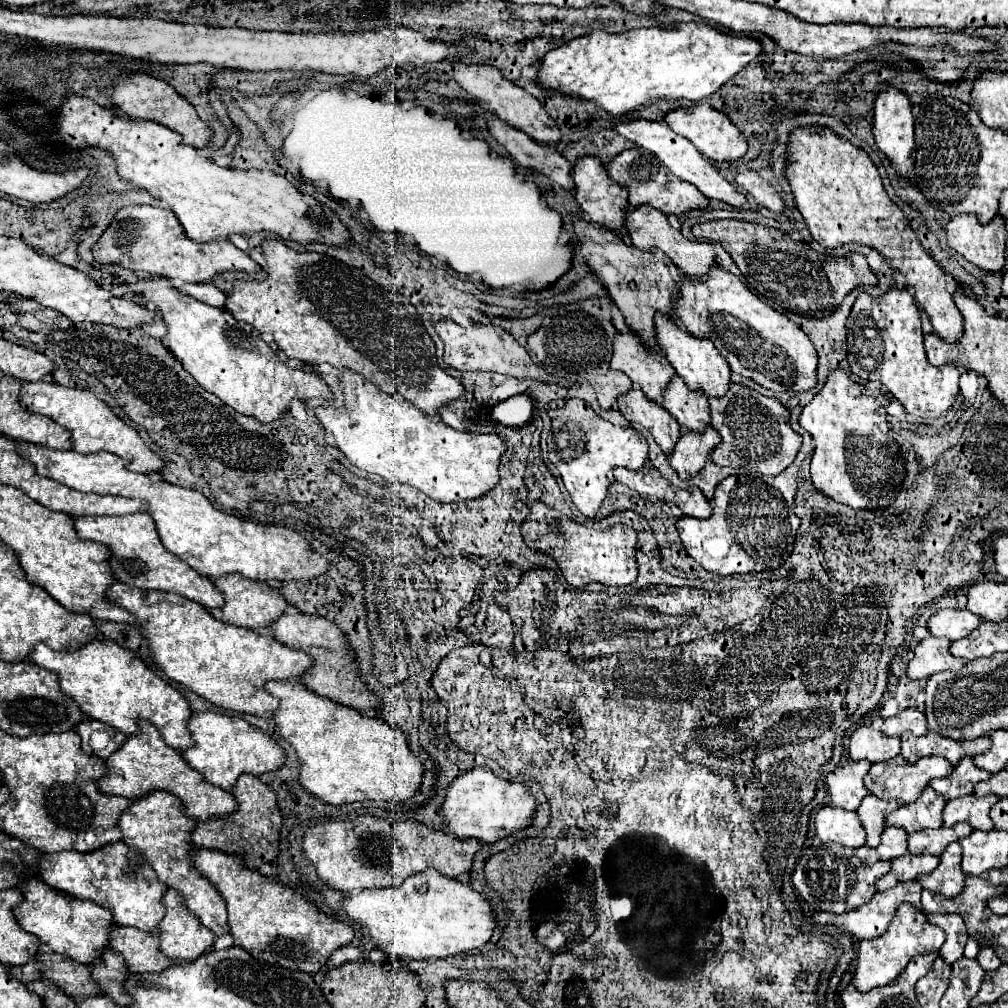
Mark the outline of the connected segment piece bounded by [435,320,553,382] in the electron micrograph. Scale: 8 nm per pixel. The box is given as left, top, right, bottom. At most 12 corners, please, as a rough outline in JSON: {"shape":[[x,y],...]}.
{"shape":[[435,324],[455,370],[553,382],[501,326]]}

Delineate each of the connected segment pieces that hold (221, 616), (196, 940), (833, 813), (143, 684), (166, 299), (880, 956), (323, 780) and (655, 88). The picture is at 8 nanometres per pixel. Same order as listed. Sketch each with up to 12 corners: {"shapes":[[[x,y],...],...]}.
{"shapes":[[[221,576],[221,622],[269,628],[289,606],[267,582]],[[177,890],[165,894],[161,952],[195,960],[215,936],[187,910]],[[825,806],[815,814],[821,842],[865,844],[855,812]],[[113,640],[75,652],[37,644],[89,718],[127,736],[139,720],[171,748],[193,746],[193,710]],[[167,278],[131,282],[163,346],[237,414],[269,424],[291,400],[333,400],[225,310]],[[901,904],[883,936],[859,942],[851,984],[887,986],[915,954],[935,952],[943,928]],[[271,680],[301,784],[405,802],[423,762],[399,726]],[[703,22],[595,30],[537,84],[625,116],[701,100],[761,54]]]}

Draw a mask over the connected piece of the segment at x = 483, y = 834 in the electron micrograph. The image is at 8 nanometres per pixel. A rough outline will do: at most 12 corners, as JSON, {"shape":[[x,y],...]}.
{"shape":[[473,768],[441,814],[463,840],[495,844],[533,824],[521,782]]}

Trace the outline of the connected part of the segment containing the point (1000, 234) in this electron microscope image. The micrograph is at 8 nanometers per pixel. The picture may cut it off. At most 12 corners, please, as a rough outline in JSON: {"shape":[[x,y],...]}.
{"shape":[[999,216],[951,218],[947,244],[985,272],[1003,270]]}

